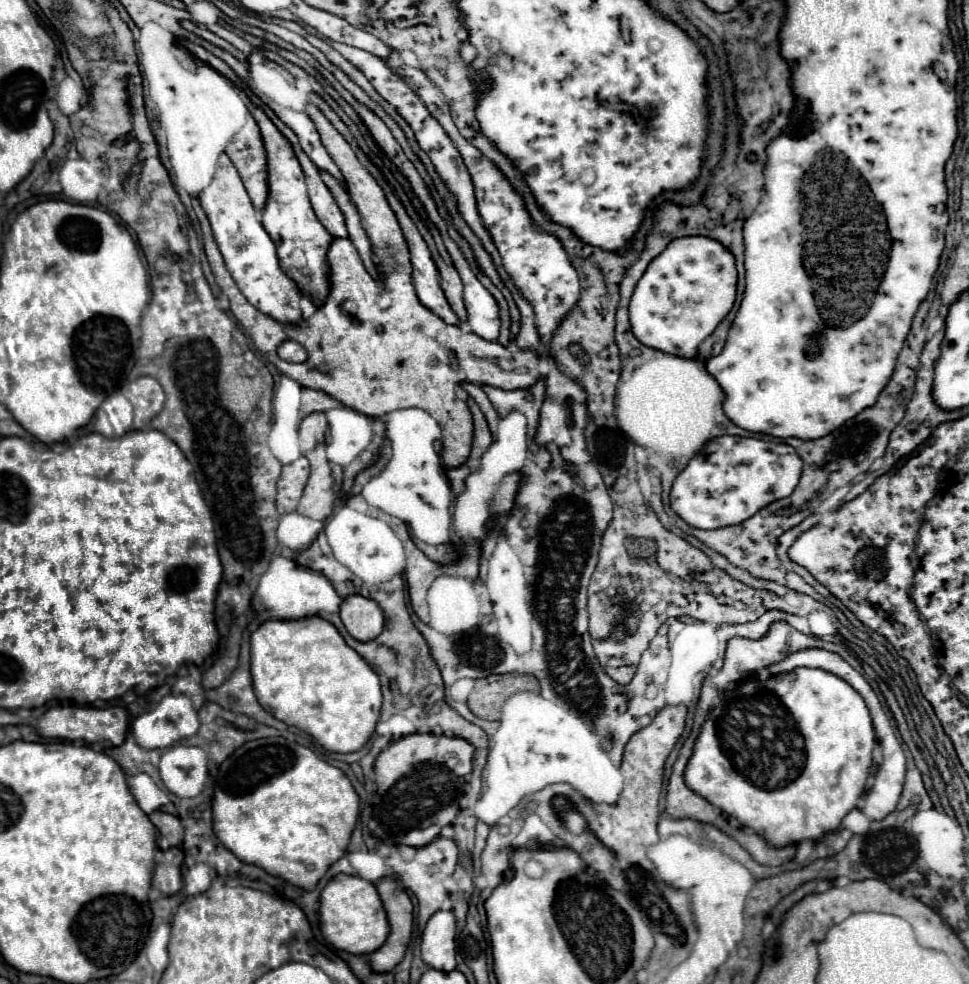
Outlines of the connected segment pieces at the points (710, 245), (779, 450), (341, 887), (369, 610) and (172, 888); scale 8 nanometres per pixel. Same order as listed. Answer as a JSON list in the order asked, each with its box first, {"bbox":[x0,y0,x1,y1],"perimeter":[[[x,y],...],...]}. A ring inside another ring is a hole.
[{"bbox":[630,237,736,357],"perimeter":[[[682,237],[672,241],[668,249],[648,265],[632,293],[630,323],[634,337],[646,347],[670,355],[698,357],[700,343],[734,305],[736,279],[734,255],[722,243],[708,237]],[[666,295],[668,307],[666,303],[662,307],[662,297]]]},{"bbox":[672,435,802,529],"perimeter":[[[722,435],[708,441],[674,479],[672,509],[692,527],[718,529],[750,519],[770,501],[788,497],[800,481],[802,459],[786,443]]]},{"bbox":[320,875,388,955],"perimeter":[[[336,875],[330,879],[320,893],[320,927],[324,939],[340,951],[370,955],[380,949],[386,941],[388,925],[376,887],[370,881],[352,875]]]},{"bbox":[340,595,384,641],"perimeter":[[[350,595],[340,605],[340,619],[346,631],[356,641],[372,641],[384,629],[382,609],[378,609],[376,601],[370,601],[362,595]]]},{"bbox":[152,849,182,897],"perimeter":[[[168,849],[164,853],[166,861],[160,863],[154,871],[152,887],[158,889],[164,897],[172,897],[182,889],[182,879],[180,879],[180,867],[182,867],[182,851],[180,849]]]}]

